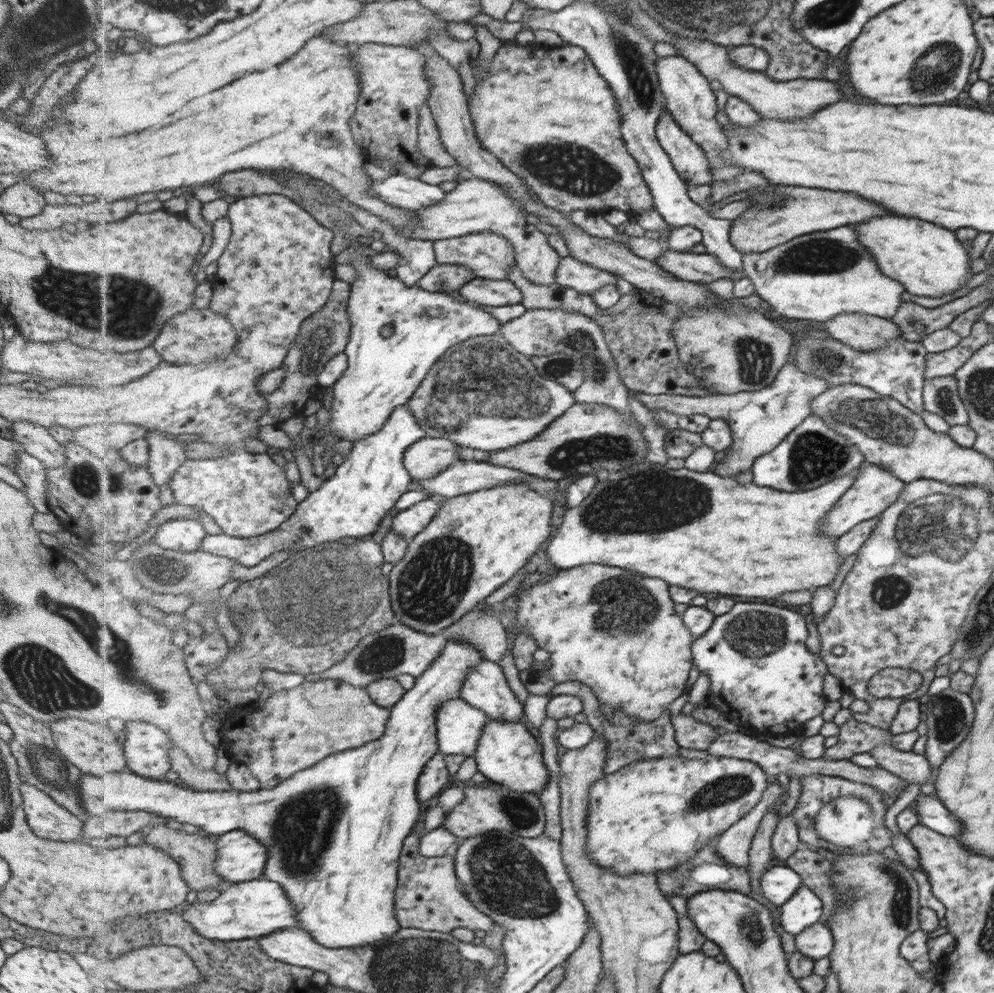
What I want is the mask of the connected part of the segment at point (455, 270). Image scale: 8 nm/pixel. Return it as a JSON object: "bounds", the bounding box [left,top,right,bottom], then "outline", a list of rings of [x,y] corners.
{"bounds":[418,264,477,292],"outline":[[[441,264],[433,267],[433,270],[420,280],[418,286],[429,292],[453,292],[453,290],[459,291],[477,277],[469,267]]]}

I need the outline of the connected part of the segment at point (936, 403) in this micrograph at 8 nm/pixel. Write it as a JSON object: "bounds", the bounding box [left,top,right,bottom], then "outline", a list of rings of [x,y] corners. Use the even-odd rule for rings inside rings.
{"bounds":[923,375,969,426],"outline":[[[953,375],[924,379],[923,400],[924,407],[943,417],[949,426],[969,423],[969,413],[958,396],[958,385]]]}

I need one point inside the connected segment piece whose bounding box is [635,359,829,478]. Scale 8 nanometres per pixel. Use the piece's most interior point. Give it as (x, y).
(760, 420)

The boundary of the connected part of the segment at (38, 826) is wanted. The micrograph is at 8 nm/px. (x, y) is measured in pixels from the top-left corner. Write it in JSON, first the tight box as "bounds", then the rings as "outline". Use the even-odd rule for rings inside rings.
{"bounds":[19,783,82,842],"outline":[[[21,783],[19,794],[23,814],[30,831],[51,842],[82,839],[82,821],[56,804],[36,786]]]}

